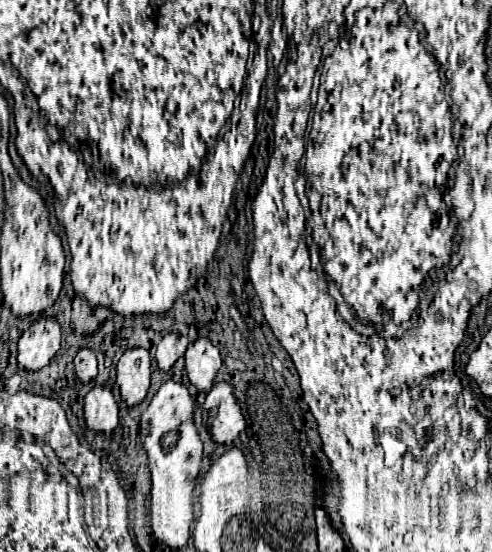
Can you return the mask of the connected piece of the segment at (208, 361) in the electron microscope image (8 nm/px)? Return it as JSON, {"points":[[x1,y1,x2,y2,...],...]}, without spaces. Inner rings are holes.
{"points":[[198,339,194,345,188,347,184,357,186,357,186,373,190,383,196,389,208,393,222,365,218,347,214,347,208,339]]}

